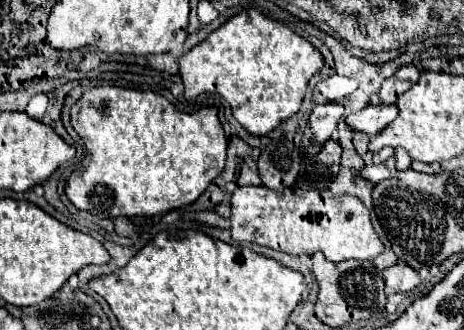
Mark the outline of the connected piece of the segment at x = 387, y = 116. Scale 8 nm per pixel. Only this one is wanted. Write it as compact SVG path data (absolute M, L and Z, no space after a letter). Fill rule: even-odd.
M368 105L360 109L358 113L352 113L346 117L346 125L352 131L360 131L366 135L380 133L394 117L398 115L398 109L394 105Z

